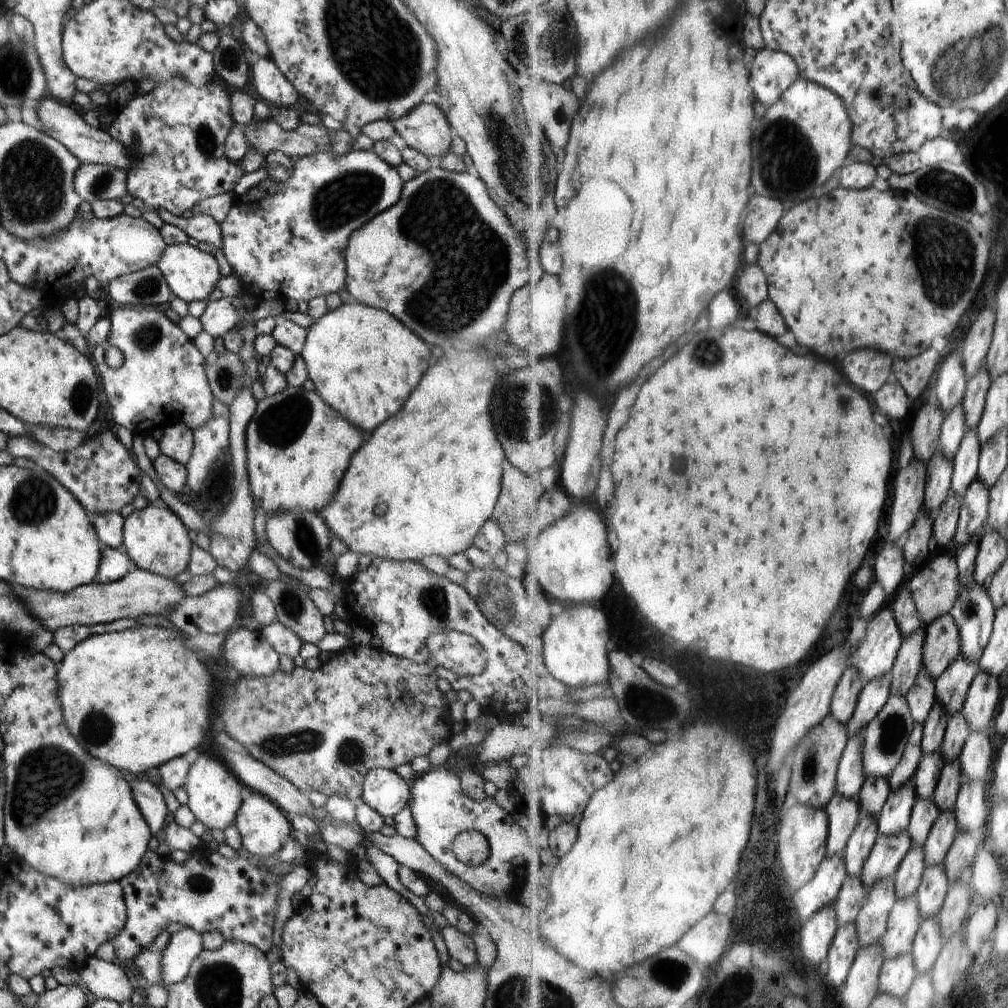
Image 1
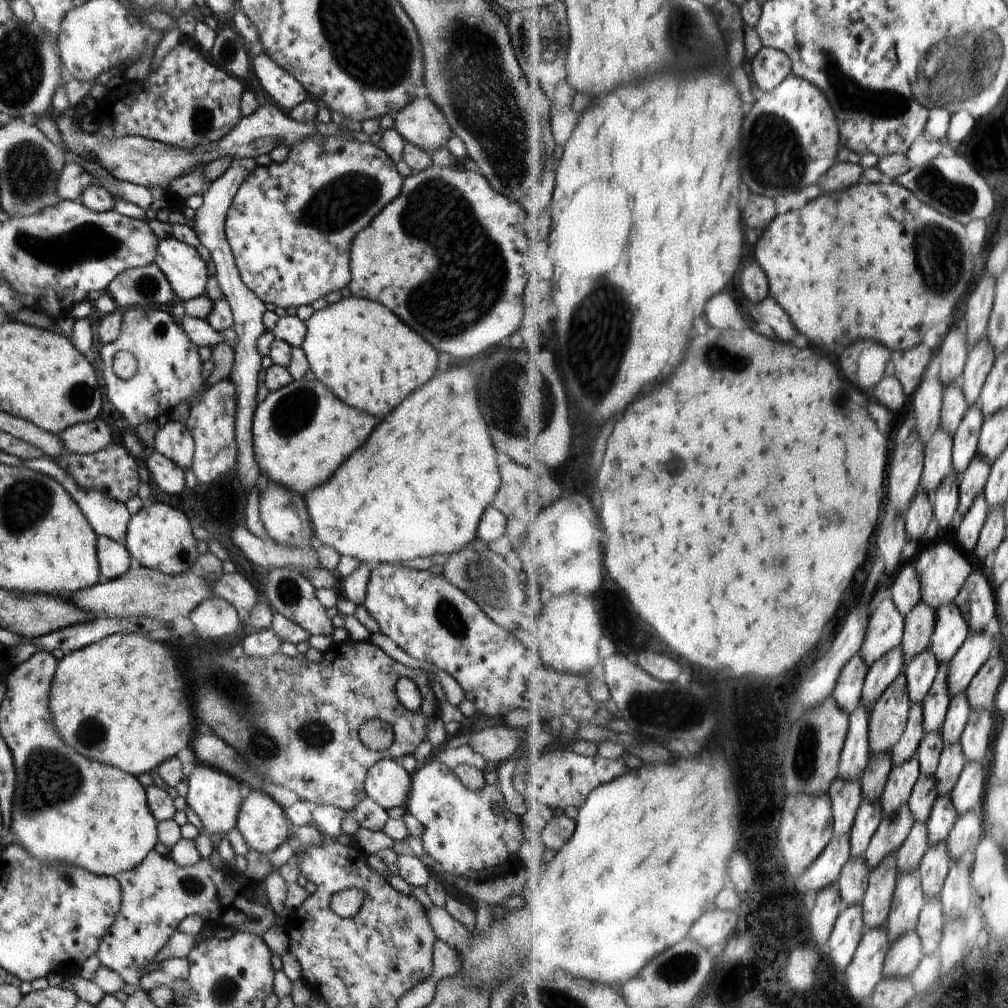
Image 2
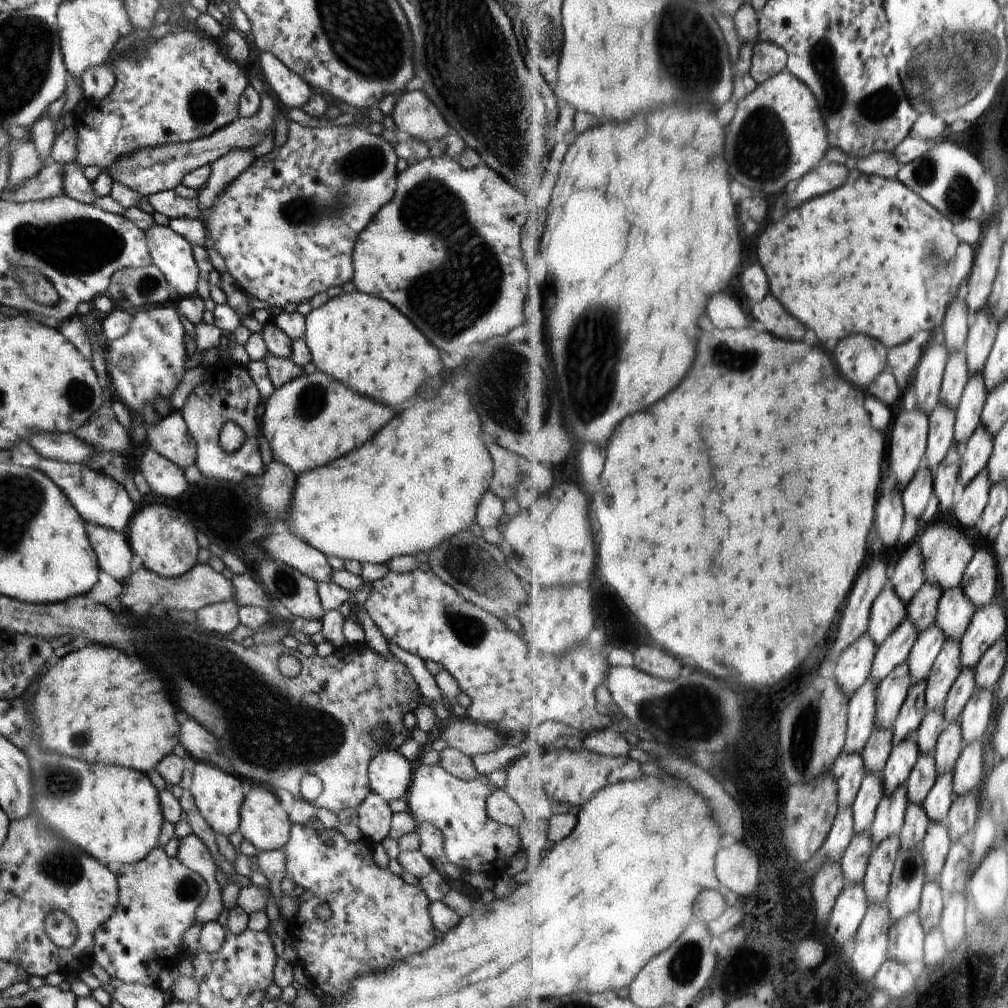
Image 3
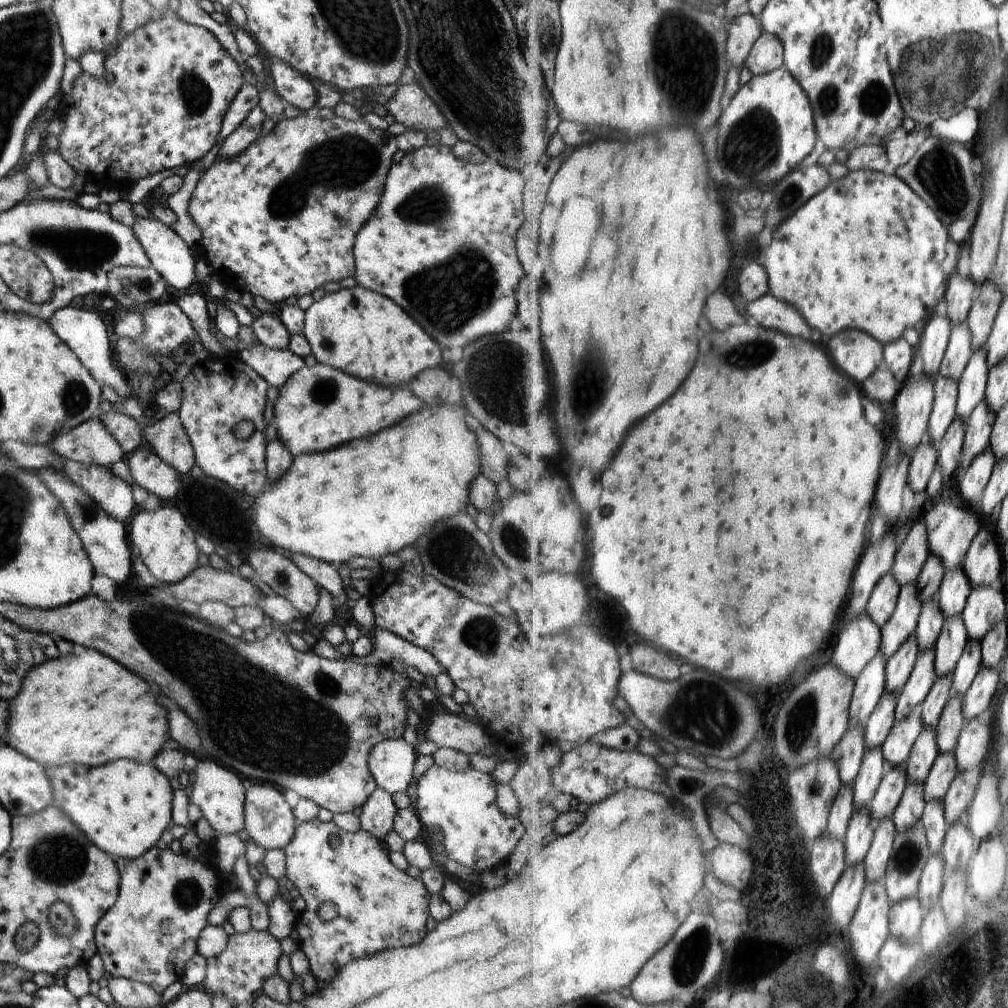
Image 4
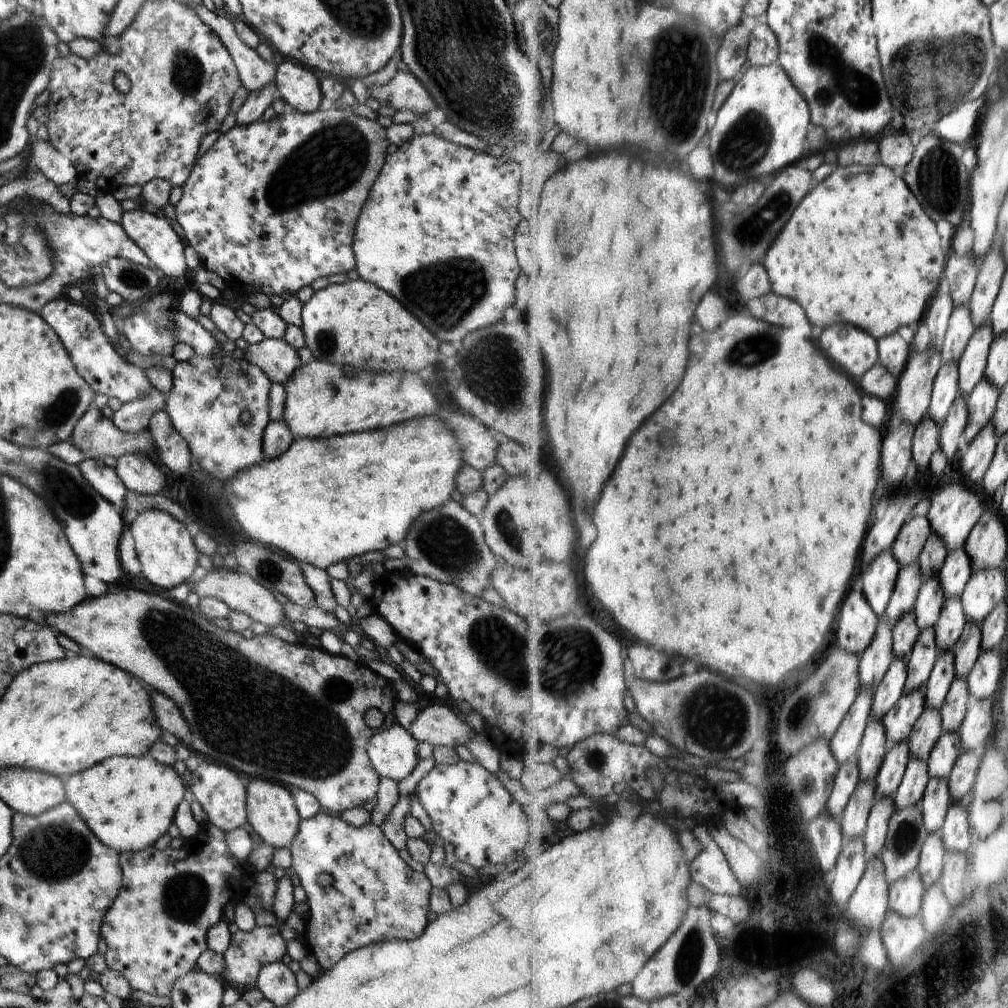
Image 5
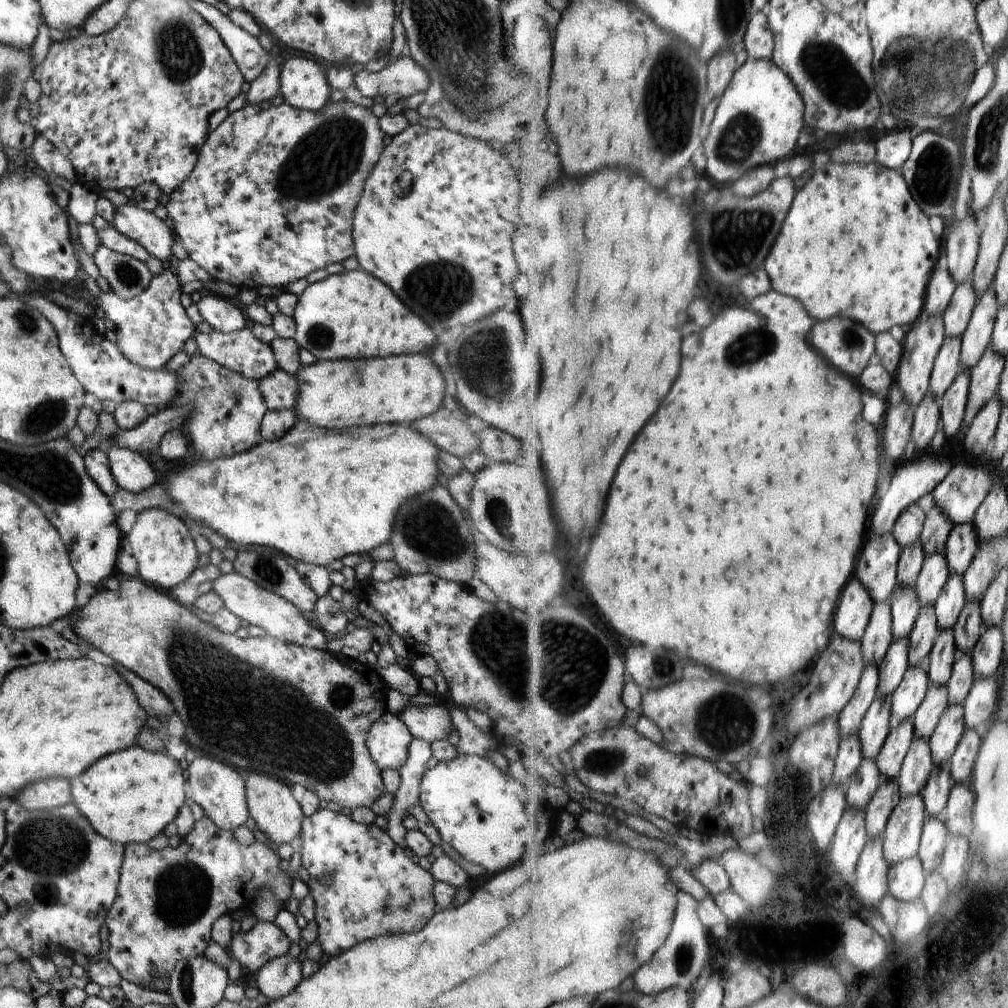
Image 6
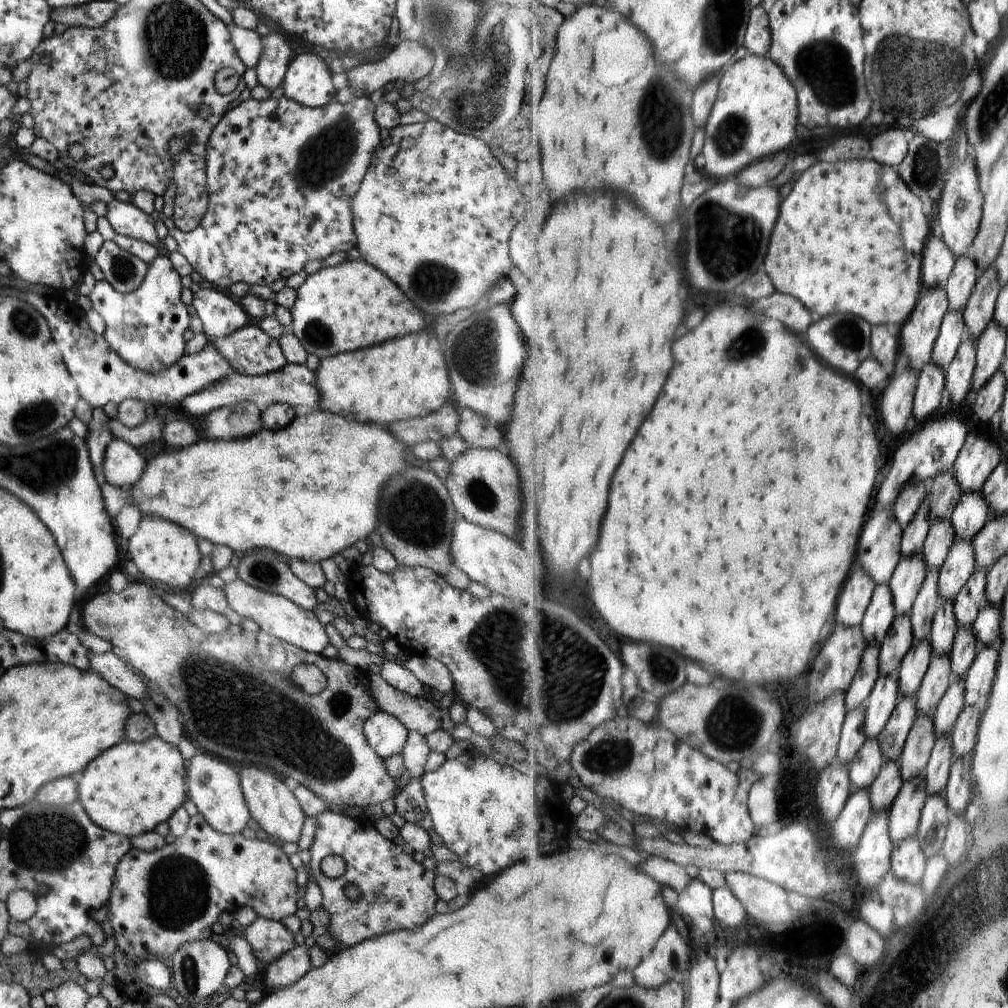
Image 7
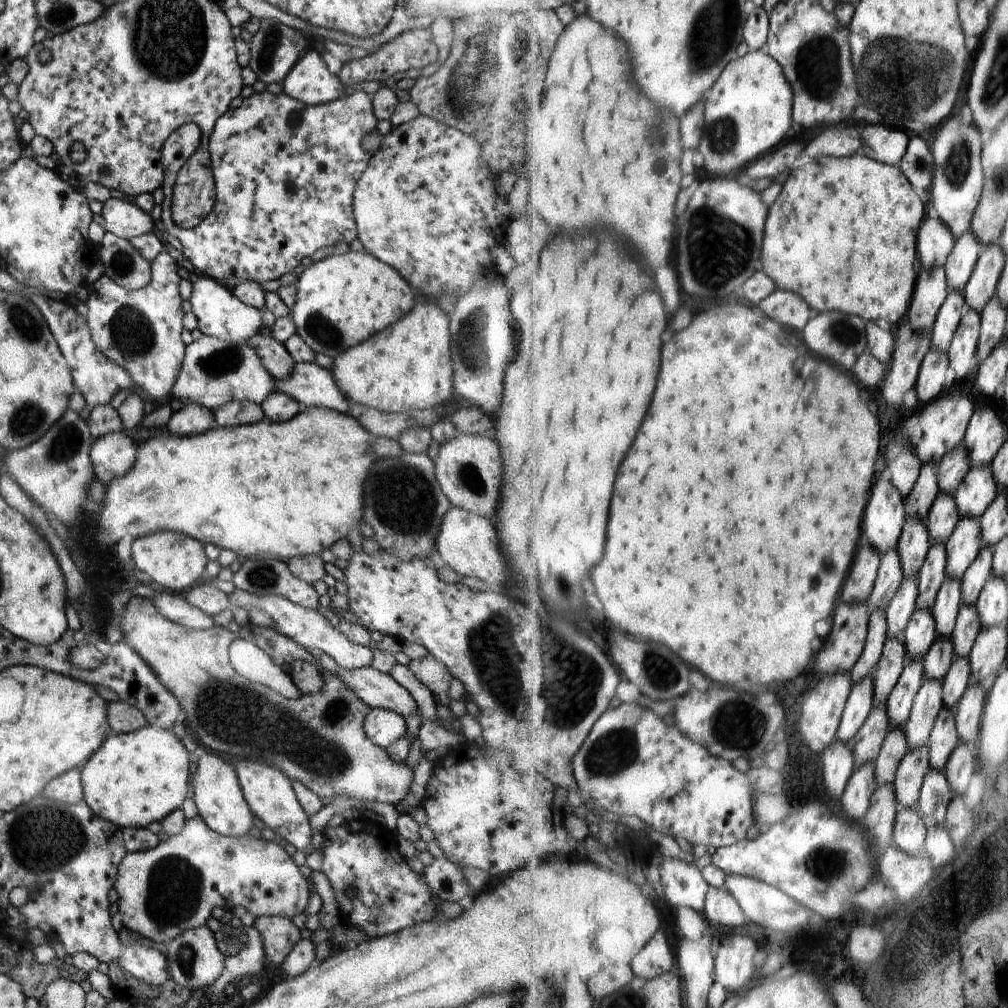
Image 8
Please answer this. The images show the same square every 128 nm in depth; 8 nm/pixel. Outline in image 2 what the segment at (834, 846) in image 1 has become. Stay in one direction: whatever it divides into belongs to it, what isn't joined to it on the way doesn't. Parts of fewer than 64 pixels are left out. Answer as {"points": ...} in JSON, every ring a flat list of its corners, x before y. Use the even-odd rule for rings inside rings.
{"points":[[838,777,831,788,835,814,835,837,849,835,854,828,862,803,866,798,860,781]]}

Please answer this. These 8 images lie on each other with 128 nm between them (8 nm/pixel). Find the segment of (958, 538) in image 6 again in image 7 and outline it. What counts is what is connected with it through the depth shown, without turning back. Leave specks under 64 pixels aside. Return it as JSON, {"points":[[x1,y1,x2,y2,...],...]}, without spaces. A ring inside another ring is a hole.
{"points":[[964,493,952,515,957,536,965,541,974,541,992,518,984,494]]}

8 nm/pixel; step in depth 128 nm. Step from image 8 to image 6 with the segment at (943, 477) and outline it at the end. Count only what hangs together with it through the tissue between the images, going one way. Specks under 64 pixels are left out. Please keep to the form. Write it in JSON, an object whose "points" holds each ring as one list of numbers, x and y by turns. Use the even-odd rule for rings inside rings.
{"points":[[934,501,932,510,928,512,924,532,921,536,926,548,927,556,934,554,947,554,949,538,956,526,956,522,948,516,946,510]]}

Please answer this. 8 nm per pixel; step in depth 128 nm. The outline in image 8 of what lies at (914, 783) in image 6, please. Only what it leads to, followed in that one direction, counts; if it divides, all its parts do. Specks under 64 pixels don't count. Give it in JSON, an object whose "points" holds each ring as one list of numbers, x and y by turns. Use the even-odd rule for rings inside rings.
{"points":[[926,680,915,700,905,733,912,749,928,747,940,713,945,707,943,682]]}

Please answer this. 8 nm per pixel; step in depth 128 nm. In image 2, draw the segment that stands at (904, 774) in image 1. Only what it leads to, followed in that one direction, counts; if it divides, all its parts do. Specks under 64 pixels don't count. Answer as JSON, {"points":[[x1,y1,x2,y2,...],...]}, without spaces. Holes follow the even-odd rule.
{"points":[[923,704,913,705,909,716,908,728,892,754,895,768,906,764,906,761,918,754,920,745,927,733,925,727,925,706]]}

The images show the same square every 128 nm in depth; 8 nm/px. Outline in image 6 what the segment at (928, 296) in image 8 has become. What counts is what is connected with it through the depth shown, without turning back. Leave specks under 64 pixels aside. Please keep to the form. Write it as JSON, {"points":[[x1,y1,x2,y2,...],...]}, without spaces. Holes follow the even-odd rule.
{"points":[[926,313,924,319,920,319,911,328,907,330,905,339,902,342,905,348,905,355,902,358,901,369,897,377,898,383,901,385,904,394,908,394,908,400,918,407,926,396,931,394,931,383,934,375,936,358,948,338,946,329,946,320,944,316,938,318,934,314]]}

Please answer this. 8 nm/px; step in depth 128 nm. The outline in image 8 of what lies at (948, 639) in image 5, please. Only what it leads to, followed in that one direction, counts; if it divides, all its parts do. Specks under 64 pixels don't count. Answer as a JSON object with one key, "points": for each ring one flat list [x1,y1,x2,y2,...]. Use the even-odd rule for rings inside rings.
{"points":[[962,517,952,538,945,544,948,553,948,572,961,581,968,569,978,560,983,549,982,517]]}

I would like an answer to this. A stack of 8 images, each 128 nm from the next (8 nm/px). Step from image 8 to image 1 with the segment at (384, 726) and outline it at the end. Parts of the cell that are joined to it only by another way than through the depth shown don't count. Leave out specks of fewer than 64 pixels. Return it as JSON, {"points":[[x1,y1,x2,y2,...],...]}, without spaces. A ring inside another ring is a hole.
{"points":[[372,769,366,773,361,799,380,816,390,818,408,805,410,789,393,770]]}

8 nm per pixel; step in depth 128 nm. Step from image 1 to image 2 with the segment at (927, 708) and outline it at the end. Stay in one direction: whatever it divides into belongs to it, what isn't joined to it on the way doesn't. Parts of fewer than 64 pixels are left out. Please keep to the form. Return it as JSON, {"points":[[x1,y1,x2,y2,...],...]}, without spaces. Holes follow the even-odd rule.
{"points":[[932,649,916,657,905,669,914,705,924,704,928,698,940,670,940,662]]}

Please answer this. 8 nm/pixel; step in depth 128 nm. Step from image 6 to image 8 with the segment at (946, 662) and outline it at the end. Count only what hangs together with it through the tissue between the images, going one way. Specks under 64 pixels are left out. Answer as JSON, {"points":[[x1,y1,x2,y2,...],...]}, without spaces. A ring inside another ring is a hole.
{"points":[[947,574,936,604,931,610,936,619,939,637,953,636,963,605,963,580]]}

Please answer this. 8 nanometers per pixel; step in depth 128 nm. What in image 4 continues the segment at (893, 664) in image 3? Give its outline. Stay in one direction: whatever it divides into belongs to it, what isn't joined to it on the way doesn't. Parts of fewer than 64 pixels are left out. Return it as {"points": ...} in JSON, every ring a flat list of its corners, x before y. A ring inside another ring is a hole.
{"points":[[917,585,903,586,897,611,890,622,883,628,883,640,881,650,889,662,896,653,906,644,906,641,917,634,923,600]]}

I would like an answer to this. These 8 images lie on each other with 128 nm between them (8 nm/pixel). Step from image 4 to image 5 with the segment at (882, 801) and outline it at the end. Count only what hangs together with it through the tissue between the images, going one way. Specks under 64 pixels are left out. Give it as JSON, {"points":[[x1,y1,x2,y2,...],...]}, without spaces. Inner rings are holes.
{"points":[[909,743,890,745,889,753,877,780,877,794,883,797,893,797,897,794,904,782,911,759]]}

